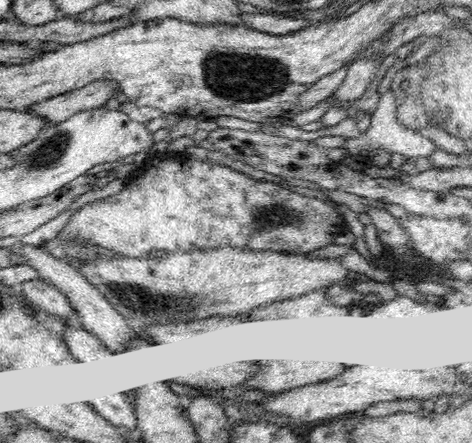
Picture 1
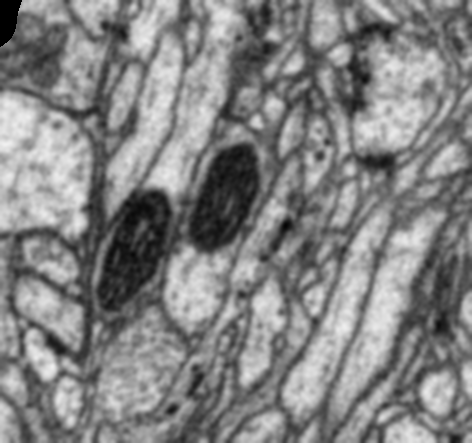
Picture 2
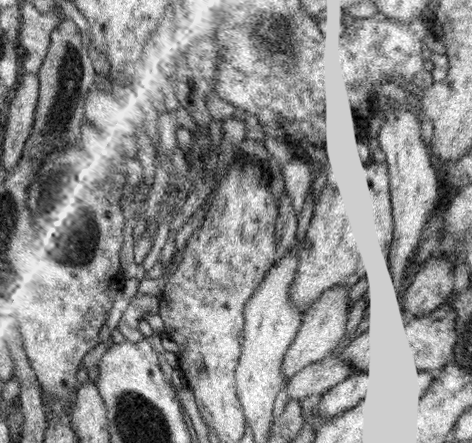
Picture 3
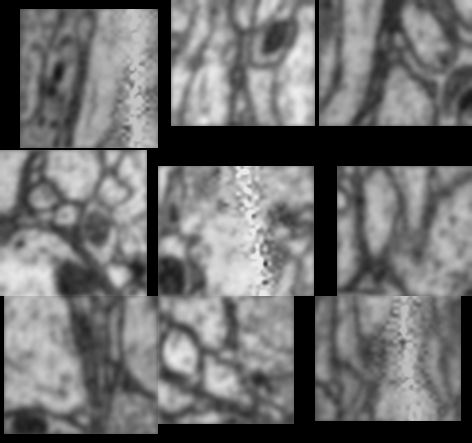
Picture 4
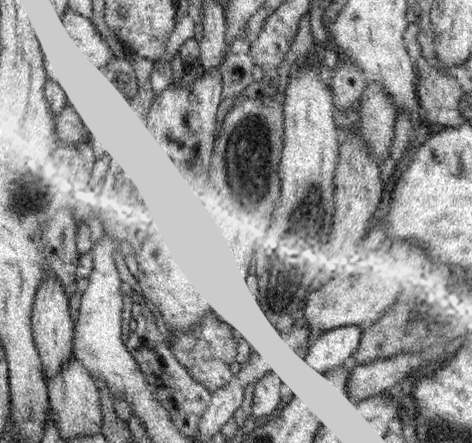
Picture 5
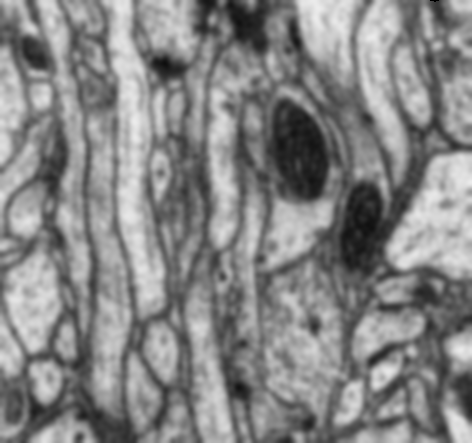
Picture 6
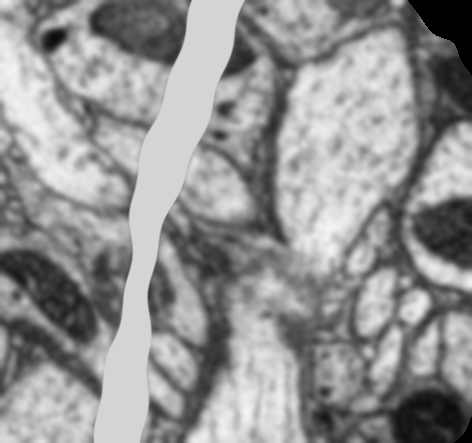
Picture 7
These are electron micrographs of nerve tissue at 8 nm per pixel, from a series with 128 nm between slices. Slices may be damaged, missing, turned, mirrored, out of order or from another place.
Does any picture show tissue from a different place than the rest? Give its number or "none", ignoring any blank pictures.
none

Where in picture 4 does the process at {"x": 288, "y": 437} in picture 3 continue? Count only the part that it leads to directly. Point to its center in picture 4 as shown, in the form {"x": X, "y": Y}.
{"x": 220, "y": 380}

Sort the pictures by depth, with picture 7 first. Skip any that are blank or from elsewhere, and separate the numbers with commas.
7, 4, 6, 2, 5, 1, 3

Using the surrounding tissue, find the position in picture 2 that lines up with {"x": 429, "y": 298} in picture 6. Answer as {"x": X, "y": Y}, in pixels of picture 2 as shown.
{"x": 30, "y": 275}

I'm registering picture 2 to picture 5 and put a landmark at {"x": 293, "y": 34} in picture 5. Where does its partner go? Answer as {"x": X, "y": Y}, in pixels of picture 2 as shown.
{"x": 220, "y": 68}

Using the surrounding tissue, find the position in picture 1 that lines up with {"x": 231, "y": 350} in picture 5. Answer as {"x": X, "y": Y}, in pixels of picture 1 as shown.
{"x": 86, "y": 262}

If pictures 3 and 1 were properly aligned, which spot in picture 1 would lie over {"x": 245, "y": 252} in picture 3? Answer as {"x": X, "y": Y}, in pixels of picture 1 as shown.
{"x": 255, "y": 228}

